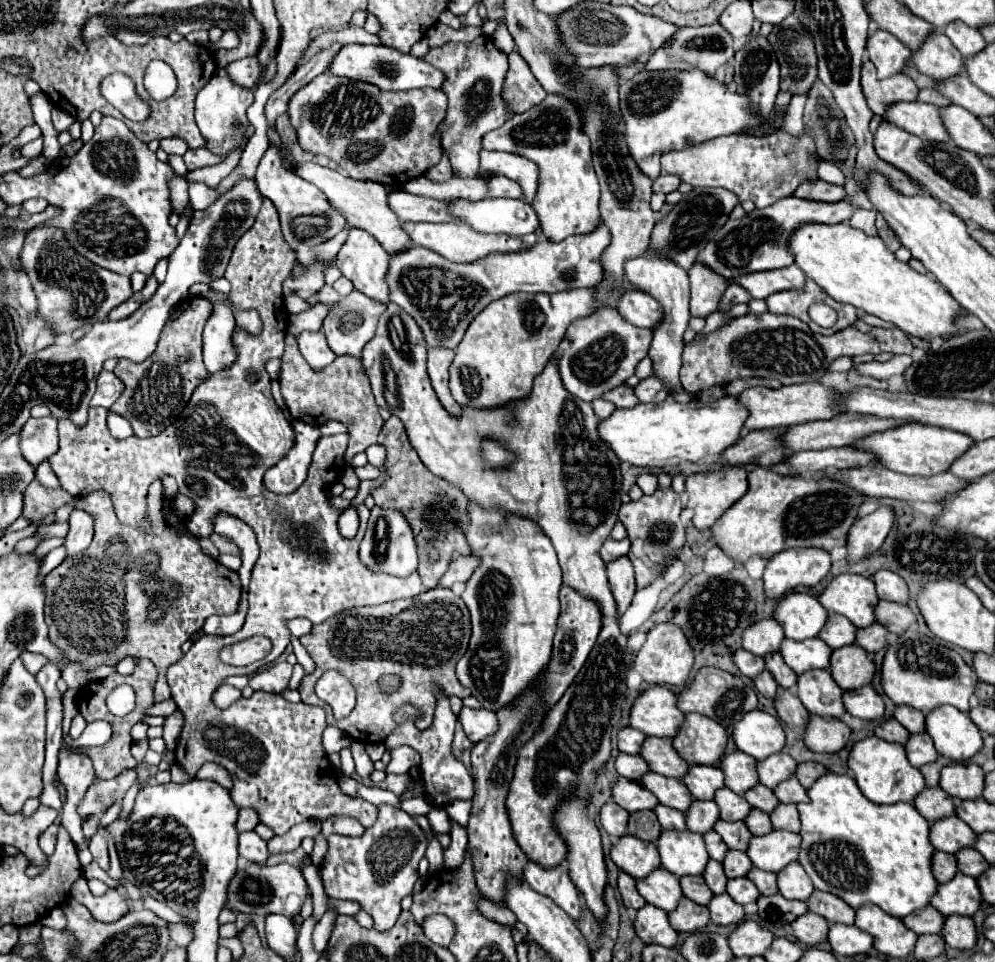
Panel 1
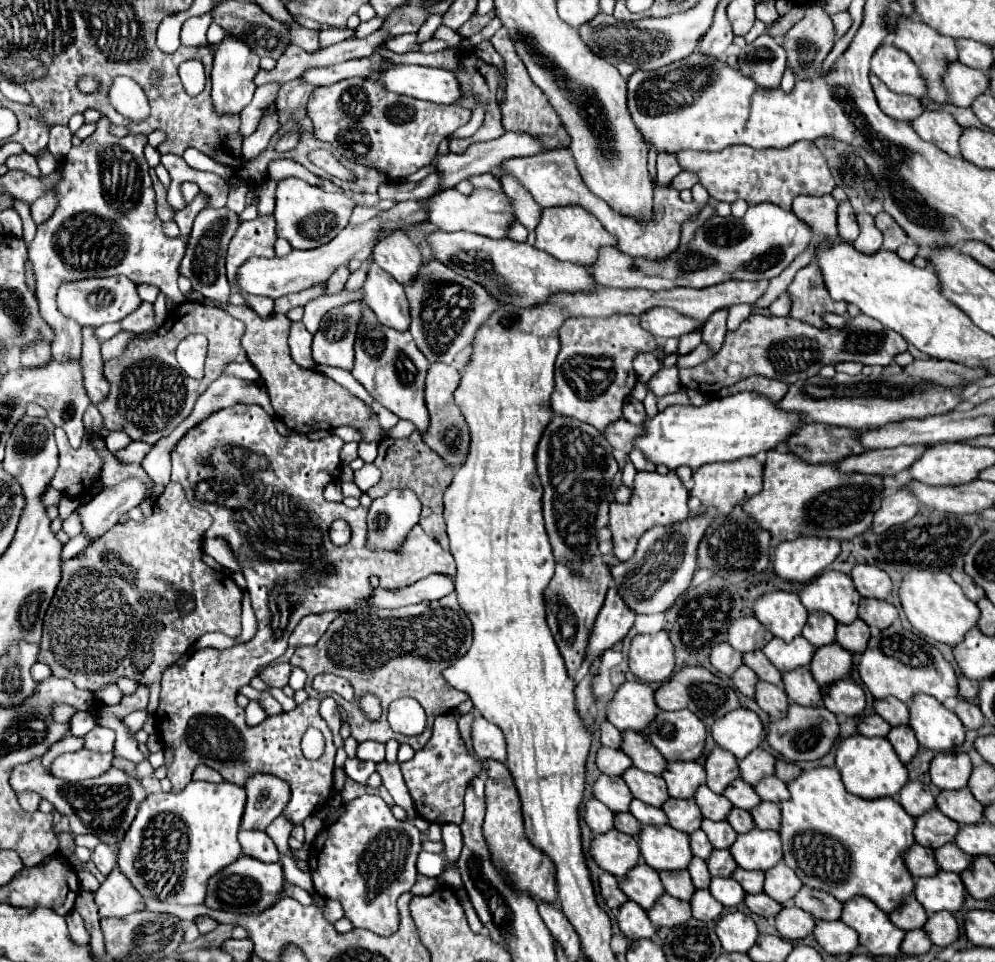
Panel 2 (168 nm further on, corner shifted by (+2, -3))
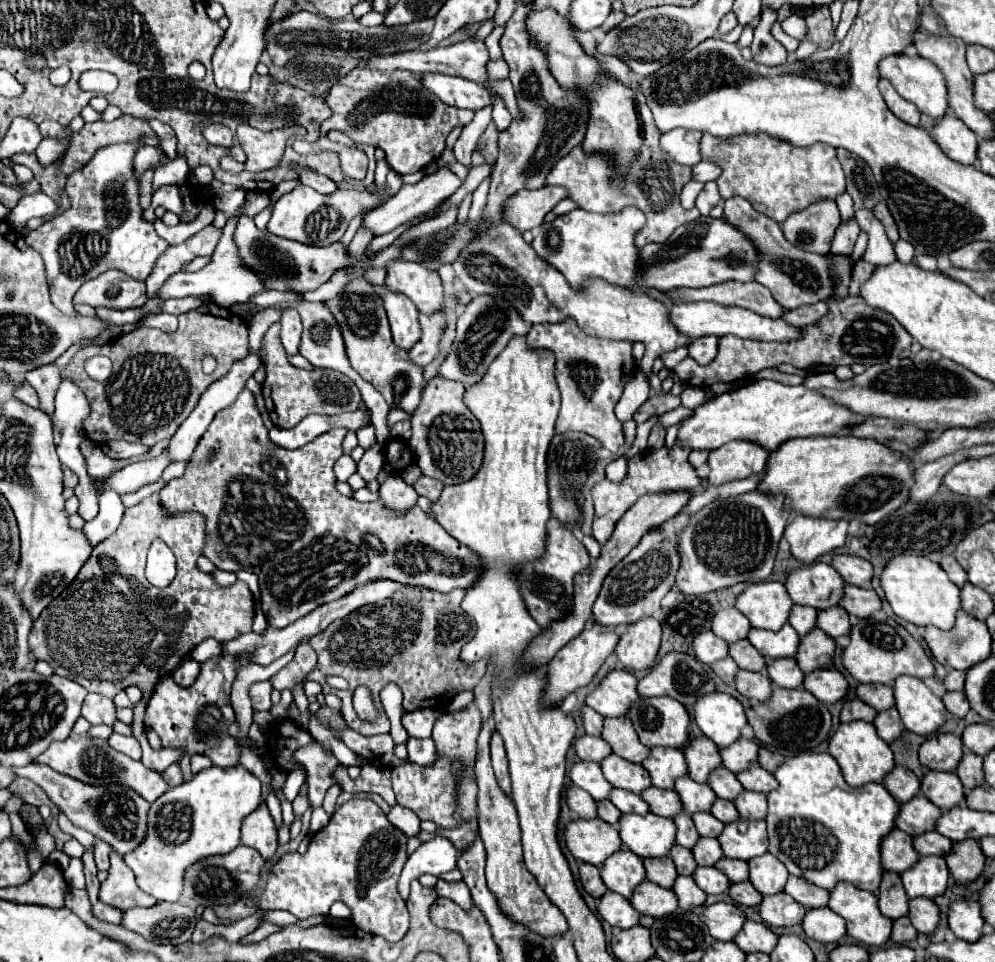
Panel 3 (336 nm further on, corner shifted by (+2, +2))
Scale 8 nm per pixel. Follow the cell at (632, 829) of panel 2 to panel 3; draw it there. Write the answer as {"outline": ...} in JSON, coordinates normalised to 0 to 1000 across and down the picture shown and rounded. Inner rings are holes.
{"outline":[[[613,832],[601,834],[601,850],[605,850],[607,854],[615,859],[621,859],[621,848],[625,848],[625,844]]]}

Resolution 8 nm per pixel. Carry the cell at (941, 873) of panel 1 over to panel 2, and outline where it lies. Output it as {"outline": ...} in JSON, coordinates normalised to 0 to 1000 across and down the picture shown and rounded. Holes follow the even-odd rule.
{"outline":[[[923,876],[915,878],[907,891],[909,891],[911,903],[915,905],[917,912],[935,912],[943,905],[937,885],[933,880],[925,880]]]}

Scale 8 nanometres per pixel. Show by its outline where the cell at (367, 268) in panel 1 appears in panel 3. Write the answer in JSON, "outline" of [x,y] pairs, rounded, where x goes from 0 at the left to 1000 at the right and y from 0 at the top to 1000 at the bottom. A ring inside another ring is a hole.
{"outline":[[[378,297],[378,306],[384,310],[396,356],[406,364],[412,364],[422,353],[420,320],[412,314],[412,310],[392,301],[390,297]]]}

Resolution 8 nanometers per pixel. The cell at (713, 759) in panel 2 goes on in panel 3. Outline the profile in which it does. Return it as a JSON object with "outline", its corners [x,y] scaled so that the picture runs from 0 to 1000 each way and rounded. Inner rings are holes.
{"outline":[[[714,767],[693,769],[693,773],[687,778],[687,786],[691,792],[693,809],[699,813],[712,813],[714,802],[726,794],[724,778],[718,775]]]}

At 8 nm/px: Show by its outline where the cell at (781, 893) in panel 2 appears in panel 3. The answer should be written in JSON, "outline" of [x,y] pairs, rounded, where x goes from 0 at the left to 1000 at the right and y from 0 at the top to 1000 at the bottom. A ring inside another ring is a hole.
{"outline":[[[774,886],[766,888],[766,892],[764,890],[756,892],[752,900],[754,900],[754,917],[768,931],[786,927],[786,921],[790,921],[788,917],[794,911],[792,904],[786,900],[786,896],[782,896],[782,892],[778,892]]]}

